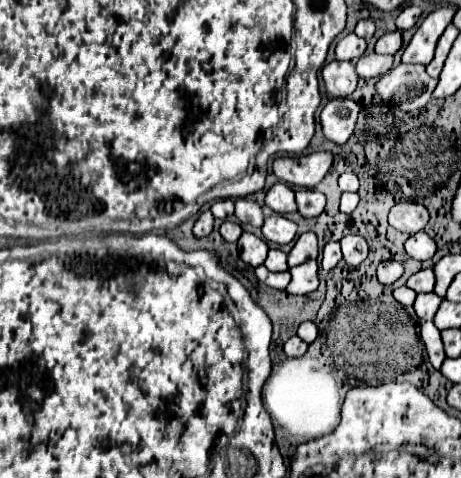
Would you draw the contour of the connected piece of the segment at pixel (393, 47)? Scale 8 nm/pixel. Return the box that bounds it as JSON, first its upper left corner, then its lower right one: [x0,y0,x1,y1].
[376,31,402,55]

